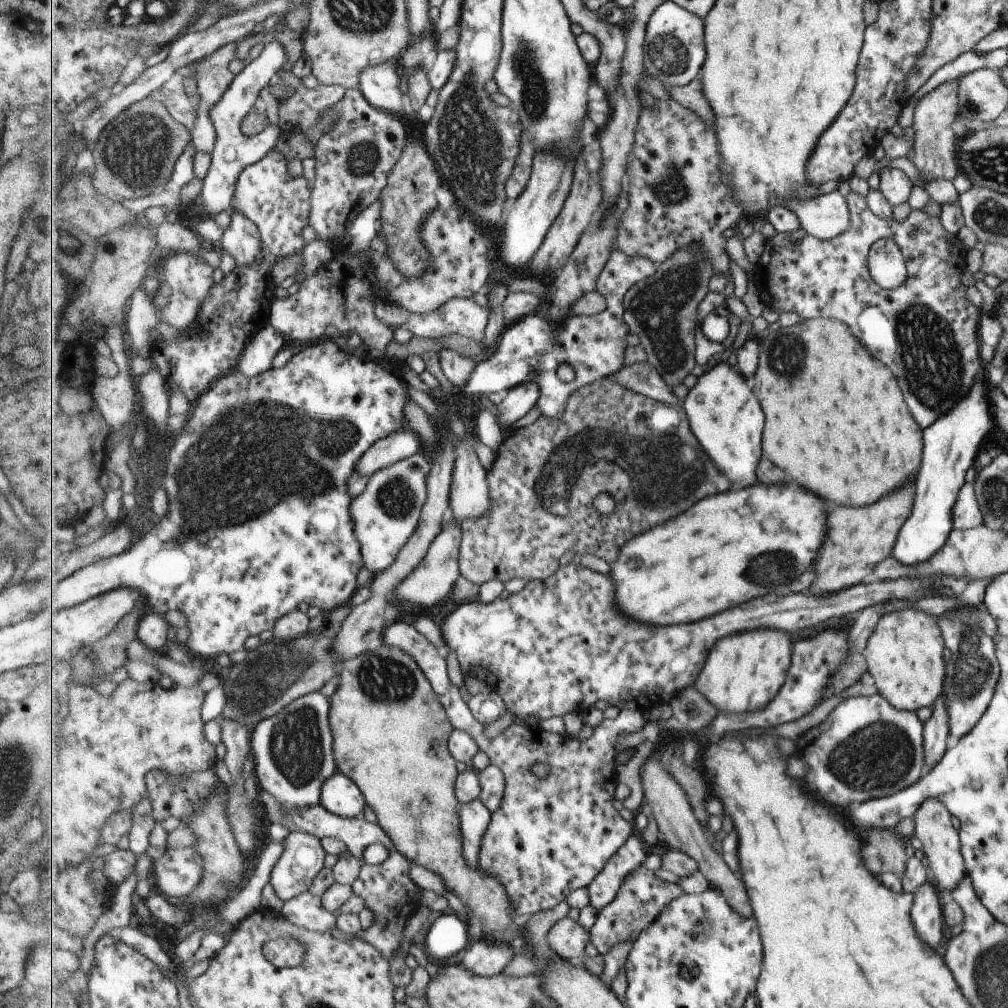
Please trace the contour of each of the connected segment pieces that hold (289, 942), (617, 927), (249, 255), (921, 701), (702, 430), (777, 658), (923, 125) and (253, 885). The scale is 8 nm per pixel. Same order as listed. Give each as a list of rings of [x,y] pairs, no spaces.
[[[295,938],[269,940],[265,944],[264,953],[277,968],[291,968],[304,961],[306,946]]]
[[[645,866],[631,871],[624,880],[615,900],[598,912],[598,917],[590,930],[591,940],[599,949],[601,956],[607,956],[618,944],[635,942],[639,935],[653,923],[668,907],[672,900],[687,894],[677,883],[667,882],[655,876],[654,870]]]
[[[239,209],[231,214],[231,221],[224,230],[221,248],[226,249],[237,265],[250,265],[262,261],[262,238],[257,225]]]
[[[913,608],[883,614],[875,623],[862,654],[867,679],[896,709],[915,711],[921,706],[931,706],[942,690],[946,670],[941,659],[944,646],[935,616]]]
[[[727,361],[715,362],[697,378],[697,383],[690,389],[683,402],[687,416],[692,424],[692,431],[703,444],[703,448],[717,460],[717,466],[733,480],[733,484],[743,482],[745,486],[757,484],[757,464],[763,456],[763,430],[765,430],[765,412],[753,392],[752,381],[745,378],[736,366],[729,366]]]
[[[761,628],[725,636],[717,642],[717,648],[707,655],[707,664],[703,666],[701,676],[695,680],[693,687],[723,712],[749,712],[765,708],[787,680],[794,647],[794,635],[782,630]]]
[[[960,78],[937,85],[914,106],[912,115],[912,129],[914,130],[912,163],[923,180],[944,178],[951,181],[959,173],[955,160],[957,140],[951,131],[953,118],[958,114],[956,98],[958,97],[959,81]]]
[[[268,841],[261,852],[253,875],[219,912],[221,919],[232,926],[260,909],[261,891],[270,883],[270,873],[285,852],[285,842]]]

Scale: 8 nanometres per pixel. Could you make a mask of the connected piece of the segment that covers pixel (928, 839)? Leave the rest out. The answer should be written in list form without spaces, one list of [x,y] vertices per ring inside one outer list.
[[[925,797],[912,814],[914,820],[913,834],[921,842],[922,853],[928,864],[930,880],[941,892],[950,891],[964,874],[964,864],[960,851],[958,832],[951,825],[951,813],[935,797]]]

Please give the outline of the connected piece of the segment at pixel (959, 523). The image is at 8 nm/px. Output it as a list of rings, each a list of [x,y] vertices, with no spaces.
[[[964,482],[950,510],[953,529],[972,529],[983,525],[972,483]]]

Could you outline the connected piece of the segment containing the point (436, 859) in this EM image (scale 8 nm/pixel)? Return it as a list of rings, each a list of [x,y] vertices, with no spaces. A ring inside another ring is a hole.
[[[381,644],[381,646],[375,650],[367,650],[355,658],[350,658],[348,661],[343,662],[343,669],[340,673],[340,683],[330,700],[332,707],[329,720],[334,736],[334,756],[336,757],[338,770],[356,781],[361,792],[364,792],[366,804],[371,806],[377,813],[379,824],[388,832],[388,835],[393,839],[399,852],[404,854],[407,858],[410,858],[414,863],[426,866],[443,876],[447,889],[452,891],[453,894],[456,894],[463,902],[463,905],[466,906],[467,915],[465,920],[469,920],[468,916],[476,915],[486,922],[486,926],[482,927],[482,938],[487,938],[489,941],[495,940],[495,943],[499,941],[511,943],[513,946],[517,946],[516,949],[518,949],[519,946],[523,946],[523,932],[519,931],[523,929],[523,926],[518,925],[514,921],[514,910],[505,887],[498,879],[485,873],[482,870],[481,864],[479,869],[473,870],[465,860],[461,817],[458,811],[460,800],[456,795],[456,782],[460,772],[459,768],[457,768],[456,757],[452,755],[448,745],[449,737],[452,735],[455,728],[452,725],[452,721],[444,705],[441,704],[440,697],[435,692],[433,685],[429,682],[423,670],[421,670],[419,664],[417,664],[417,661],[404,650],[397,647]]]

